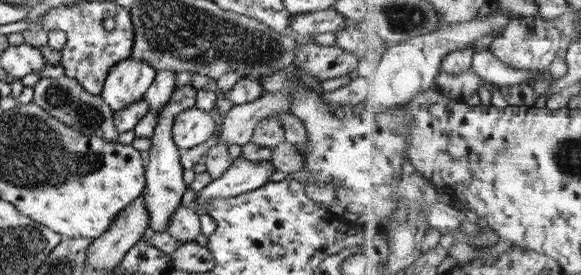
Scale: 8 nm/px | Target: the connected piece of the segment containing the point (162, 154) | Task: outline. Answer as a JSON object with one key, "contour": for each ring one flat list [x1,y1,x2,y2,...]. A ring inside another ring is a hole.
{"contour":[[191,85,175,86,172,95,158,114,157,124,150,137,151,146,143,154,145,194,143,204,148,214,149,228,155,232,166,232,170,214,180,205,180,198,186,186,182,180,183,169,179,163,180,149,171,139,173,117,179,111,195,107,195,89]]}

